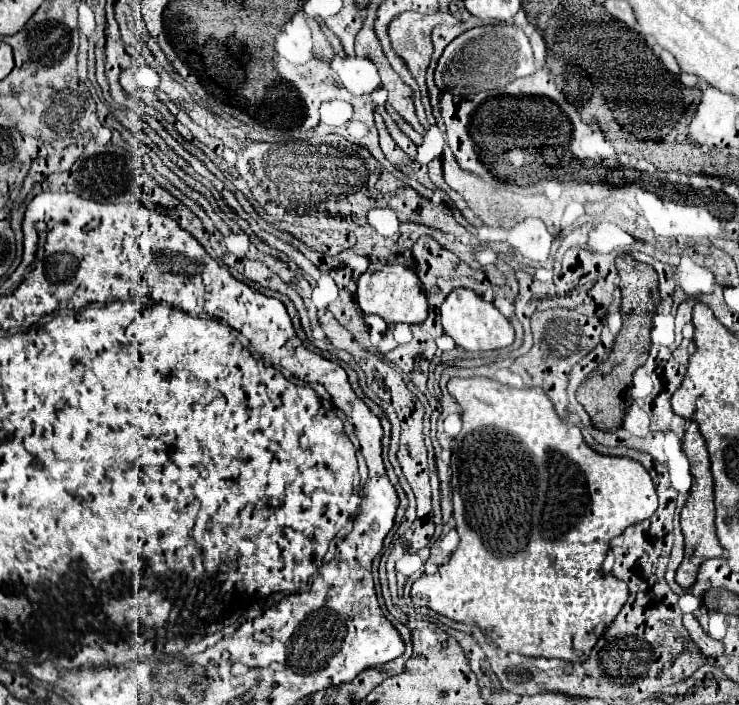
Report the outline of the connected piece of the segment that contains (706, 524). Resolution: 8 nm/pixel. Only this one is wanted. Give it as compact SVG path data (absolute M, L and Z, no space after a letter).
M690 422L684 434L682 450L686 452L690 460L690 474L692 474L692 488L688 492L688 500L682 508L682 534L684 534L684 560L676 570L676 582L682 588L690 588L696 580L698 568L704 560L722 556L722 546L716 538L716 526L714 526L714 482L710 474L710 458L708 450L704 446L704 438L700 434L700 428L696 422Z

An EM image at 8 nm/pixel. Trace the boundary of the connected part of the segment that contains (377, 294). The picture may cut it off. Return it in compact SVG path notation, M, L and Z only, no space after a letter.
M370 264L368 270L358 278L358 288L356 288L356 302L360 304L364 314L376 314L384 318L388 324L420 324L428 316L428 302L426 294L422 292L422 284L418 274L402 264L382 264L374 266Z

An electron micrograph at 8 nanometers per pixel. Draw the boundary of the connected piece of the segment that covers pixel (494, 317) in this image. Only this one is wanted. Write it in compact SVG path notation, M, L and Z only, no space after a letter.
M456 288L450 292L450 296L444 300L442 308L442 328L448 336L454 338L458 346L464 350L476 352L476 350L496 350L506 348L514 342L514 328L510 326L508 318L500 314L500 310L494 306L494 302L486 302L482 296L474 294L468 288Z

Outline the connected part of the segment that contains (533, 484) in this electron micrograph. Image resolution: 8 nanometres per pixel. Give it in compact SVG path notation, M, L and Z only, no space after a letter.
M450 378L448 392L462 406L462 430L454 438L452 460L456 460L456 462L464 460L468 466L470 466L470 462L474 462L474 472L450 472L454 518L456 518L456 532L460 534L460 544L454 550L454 554L450 556L450 560L438 568L438 572L422 574L412 584L412 592L410 592L412 600L416 606L426 606L454 622L464 622L464 624L476 622L480 626L480 630L504 652L518 652L522 656L532 656L532 658L536 658L536 656L560 658L560 660L568 660L568 662L582 660L584 656L590 654L594 644L604 636L604 632L608 630L608 626L614 622L620 608L628 600L626 582L618 580L612 574L604 574L602 562L608 552L608 542L614 536L620 536L626 530L626 526L642 522L656 512L658 496L656 496L654 482L652 482L648 470L640 462L636 462L632 458L622 458L622 456L604 456L604 454L598 454L596 450L592 450L584 442L580 428L562 420L556 414L550 398L546 398L546 394L538 388L510 388L510 386L504 386L498 380L490 380L490 378Z

